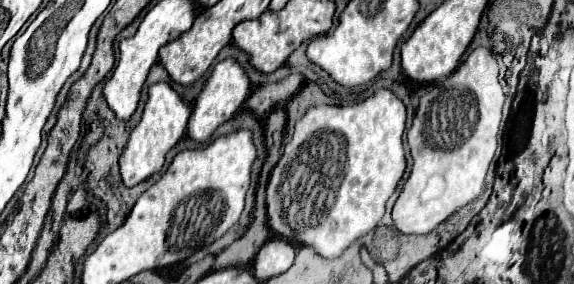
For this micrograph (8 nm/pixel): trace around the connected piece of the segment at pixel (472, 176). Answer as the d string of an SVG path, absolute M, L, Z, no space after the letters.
M486 48L472 50L470 56L440 82L440 88L464 88L464 92L472 92L472 100L476 100L476 124L472 124L472 136L468 136L460 148L432 148L428 136L424 136L424 120L428 120L428 104L432 104L432 96L436 96L436 84L420 98L412 128L408 130L414 166L392 208L394 226L402 234L428 234L458 208L474 202L484 188L488 164L496 150L504 92L498 84L498 64L492 52Z

